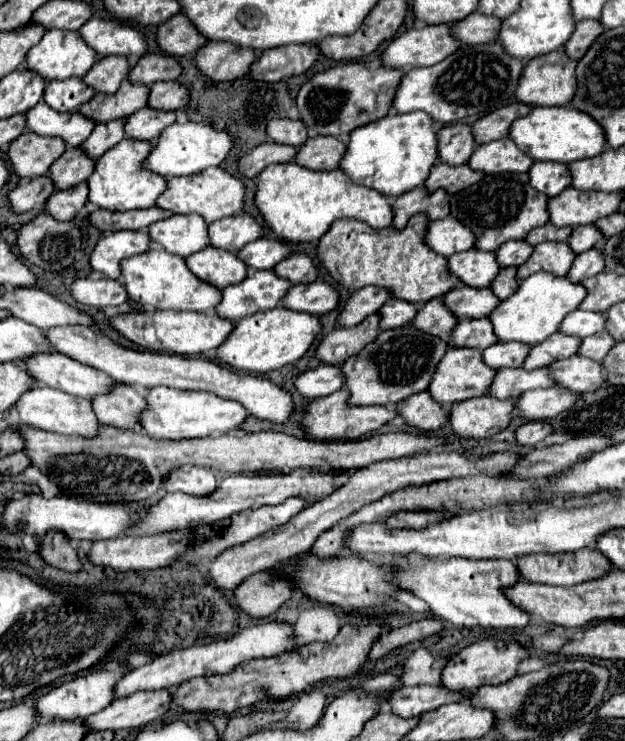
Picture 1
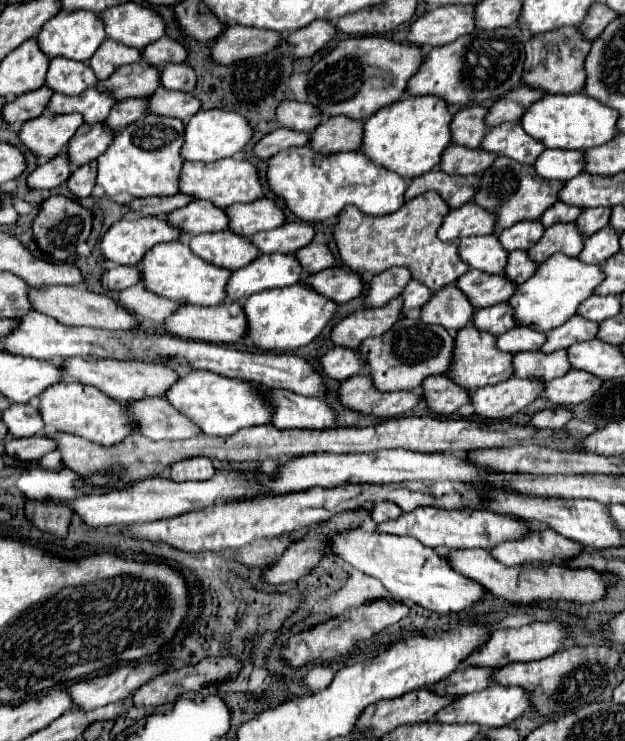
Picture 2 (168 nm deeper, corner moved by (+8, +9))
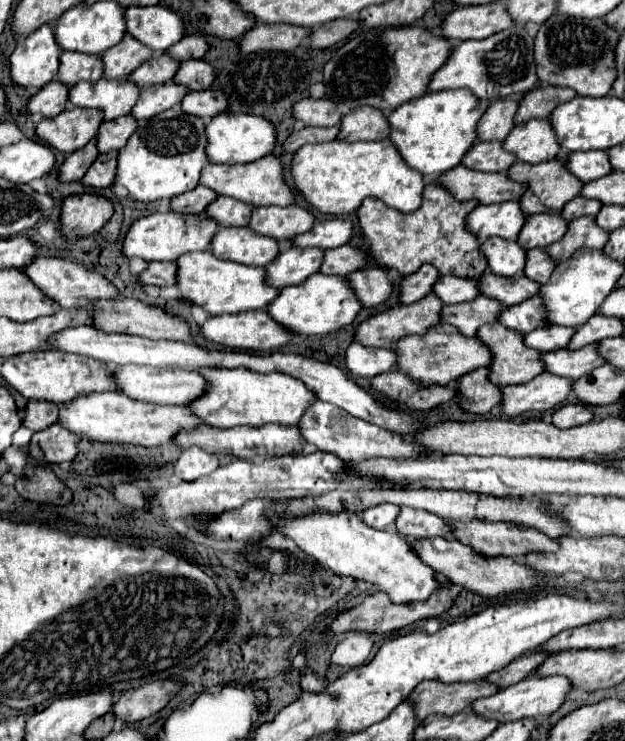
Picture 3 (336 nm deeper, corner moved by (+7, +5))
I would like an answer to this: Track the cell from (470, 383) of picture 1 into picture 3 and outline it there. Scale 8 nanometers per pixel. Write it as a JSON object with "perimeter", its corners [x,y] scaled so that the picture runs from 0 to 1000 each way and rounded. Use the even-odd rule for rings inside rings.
{"perimeter":[[[779,436],[766,441],[763,457],[782,471],[782,514],[795,522],[840,517],[866,503],[862,474],[837,466],[837,452],[802,441],[798,436]]]}

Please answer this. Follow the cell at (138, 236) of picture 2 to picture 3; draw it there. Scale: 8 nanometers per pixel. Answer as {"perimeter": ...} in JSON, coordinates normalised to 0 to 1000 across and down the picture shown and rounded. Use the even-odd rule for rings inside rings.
{"perimeter":[[[280,285],[245,287],[213,298],[200,323],[197,323],[197,344],[232,352],[280,352],[293,341],[328,339],[334,333],[334,323],[344,317],[347,304],[331,290],[290,290]]]}

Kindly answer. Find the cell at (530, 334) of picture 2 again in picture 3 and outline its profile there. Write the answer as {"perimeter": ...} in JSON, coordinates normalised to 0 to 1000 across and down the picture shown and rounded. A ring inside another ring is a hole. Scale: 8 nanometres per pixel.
{"perimeter":[[[875,439],[875,441],[862,441],[859,447],[843,449],[837,457],[840,457],[843,468],[859,471],[862,476],[872,476],[872,474],[888,474],[888,471],[907,468],[917,447],[920,444],[910,444],[910,441]]]}

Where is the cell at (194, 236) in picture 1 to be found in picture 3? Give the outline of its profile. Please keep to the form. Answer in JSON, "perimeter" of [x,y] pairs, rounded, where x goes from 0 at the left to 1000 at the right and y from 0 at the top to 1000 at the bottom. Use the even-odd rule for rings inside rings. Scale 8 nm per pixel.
{"perimeter":[[[347,266],[325,285],[325,290],[331,290],[334,296],[341,296],[347,304],[357,304],[357,306],[392,306],[398,301],[402,282],[405,279],[395,279],[395,274],[386,274],[379,269]]]}

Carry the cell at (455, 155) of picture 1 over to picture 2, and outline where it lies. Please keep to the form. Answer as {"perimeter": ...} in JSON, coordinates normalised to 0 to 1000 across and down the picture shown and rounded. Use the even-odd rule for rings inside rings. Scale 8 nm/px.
{"perimeter":[[[752,142],[739,150],[733,150],[723,161],[723,193],[726,196],[742,196],[752,201],[768,198],[781,171],[774,166],[781,155],[781,144],[768,144],[768,142]]]}

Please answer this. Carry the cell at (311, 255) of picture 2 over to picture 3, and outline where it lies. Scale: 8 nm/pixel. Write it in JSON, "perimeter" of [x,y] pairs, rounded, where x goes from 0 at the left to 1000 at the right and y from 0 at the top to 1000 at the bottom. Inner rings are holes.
{"perimeter":[[[558,331],[549,333],[536,333],[536,336],[523,336],[517,344],[517,355],[510,368],[517,371],[558,371],[565,363],[578,363],[584,360],[587,347],[581,339],[565,336]]]}

